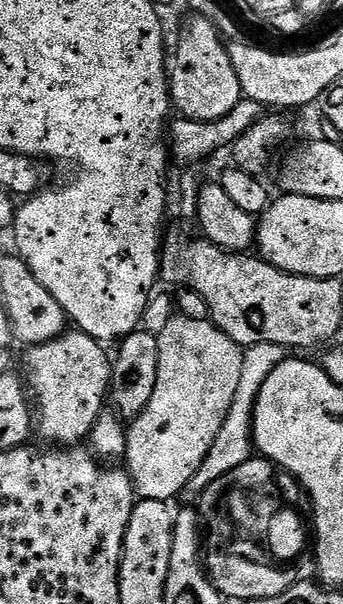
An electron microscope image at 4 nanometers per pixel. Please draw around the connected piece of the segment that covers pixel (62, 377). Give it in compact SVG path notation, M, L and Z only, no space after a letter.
M79 329L65 330L64 334L27 348L24 355L24 371L27 386L34 396L34 423L45 435L45 440L56 445L76 445L87 440L94 421L105 410L112 386L113 360L104 352L105 344Z

